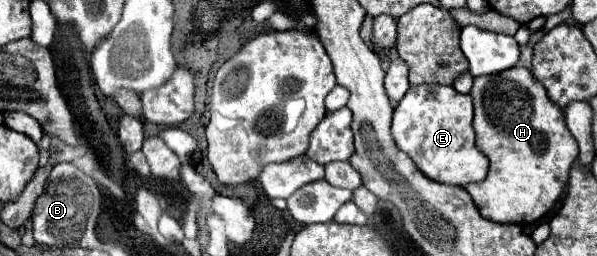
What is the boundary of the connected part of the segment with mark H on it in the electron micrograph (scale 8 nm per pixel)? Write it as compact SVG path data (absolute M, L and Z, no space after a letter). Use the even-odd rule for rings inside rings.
M521 66L475 78L471 98L475 106L473 128L477 134L477 148L489 158L491 164L485 180L467 184L467 192L473 196L475 206L487 220L501 224L525 224L539 220L553 208L553 204L565 190L569 168L579 154L577 140L571 136L571 132L567 132L567 126L563 124L561 108L549 100L547 90L533 78L531 70Z

